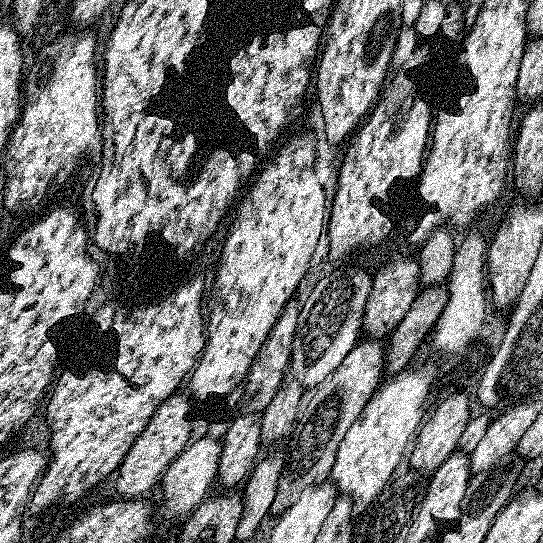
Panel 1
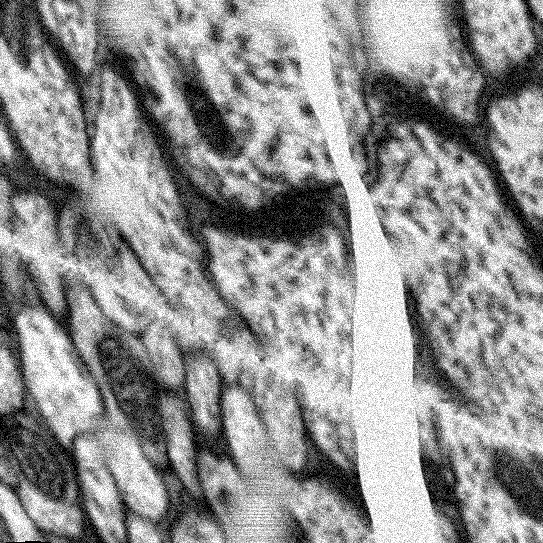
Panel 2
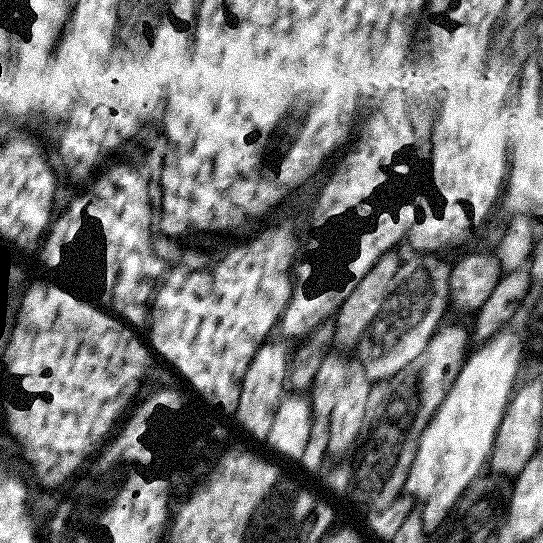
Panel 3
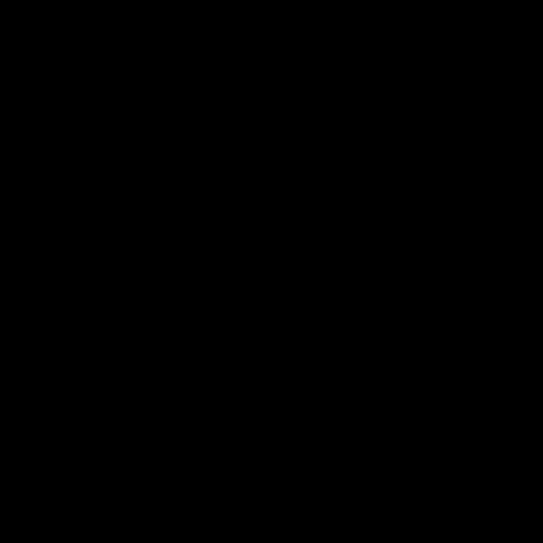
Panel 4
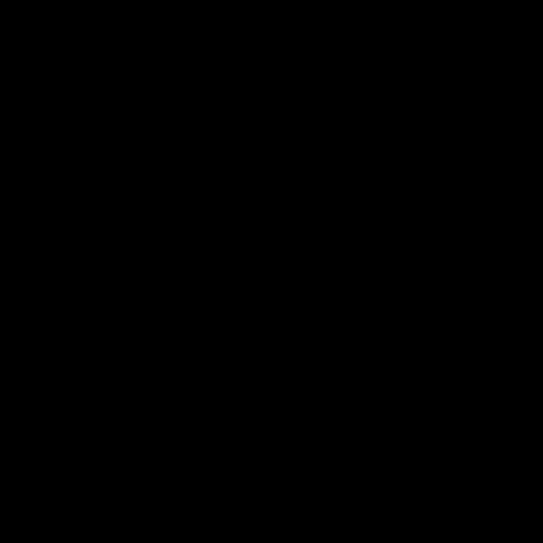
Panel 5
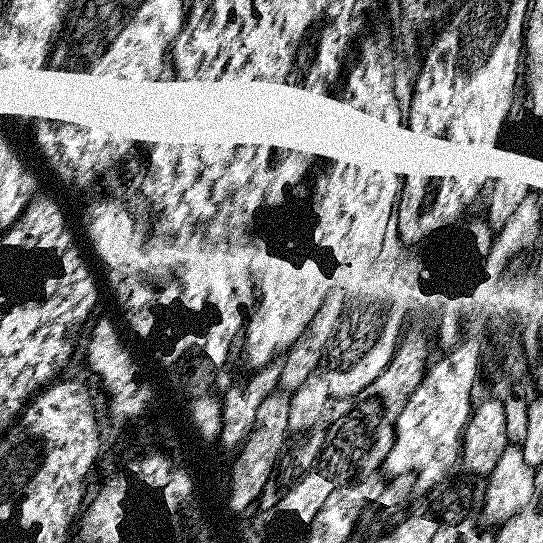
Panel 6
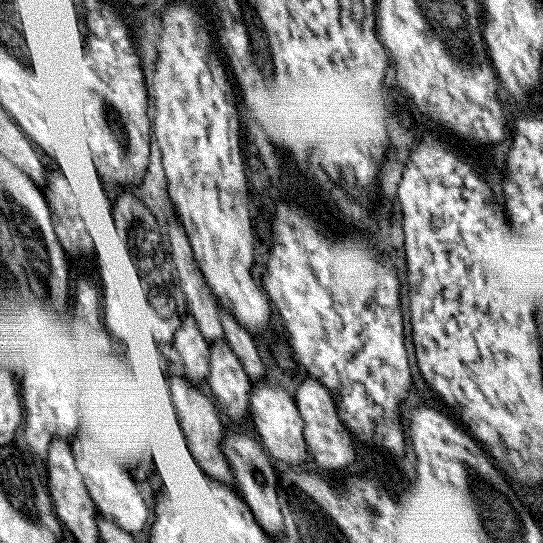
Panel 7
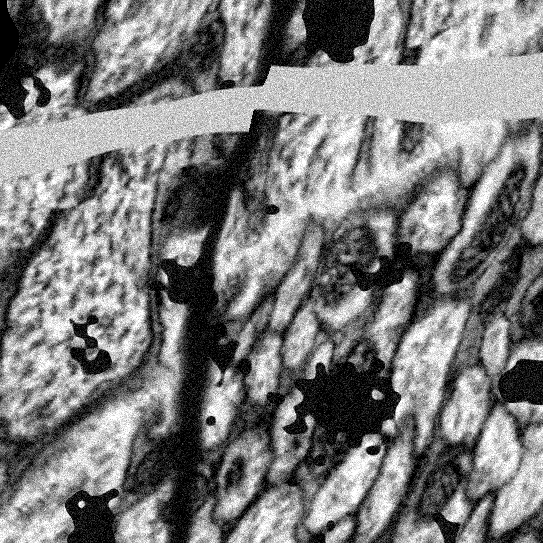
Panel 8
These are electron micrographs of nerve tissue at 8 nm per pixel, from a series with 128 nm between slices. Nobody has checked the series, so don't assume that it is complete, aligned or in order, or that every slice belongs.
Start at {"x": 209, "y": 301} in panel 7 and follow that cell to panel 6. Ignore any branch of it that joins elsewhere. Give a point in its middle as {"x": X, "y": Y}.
{"x": 305, "y": 353}

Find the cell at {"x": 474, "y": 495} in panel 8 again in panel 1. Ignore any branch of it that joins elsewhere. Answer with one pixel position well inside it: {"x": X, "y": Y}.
{"x": 440, "y": 511}

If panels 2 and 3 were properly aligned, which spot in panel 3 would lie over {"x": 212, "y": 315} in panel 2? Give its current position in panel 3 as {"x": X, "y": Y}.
{"x": 295, "y": 330}

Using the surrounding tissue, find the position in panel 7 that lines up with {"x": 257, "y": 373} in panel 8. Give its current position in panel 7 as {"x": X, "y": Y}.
{"x": 235, "y": 377}

